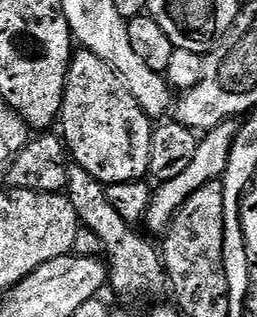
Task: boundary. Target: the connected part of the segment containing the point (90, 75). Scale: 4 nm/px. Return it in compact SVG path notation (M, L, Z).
M84 50L78 51L73 57L71 76L71 87L65 97L65 106L61 110L59 120L62 125L65 123L63 139L72 163L106 186L115 182L145 180L150 175L152 162L154 121L141 109L137 99L130 94L124 80L120 79L117 73L98 56Z

